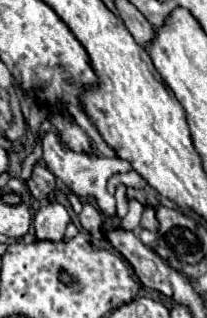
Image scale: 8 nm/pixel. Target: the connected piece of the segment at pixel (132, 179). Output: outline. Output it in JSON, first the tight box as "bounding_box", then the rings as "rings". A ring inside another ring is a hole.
{"bounding_box":[108,170,147,195],"rings":[[[134,170],[122,174],[115,174],[108,180],[108,192],[114,195],[117,186],[120,184],[123,184],[126,187],[141,189],[147,185],[147,182]]]}

